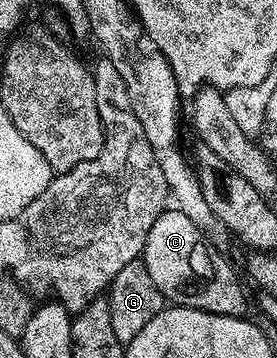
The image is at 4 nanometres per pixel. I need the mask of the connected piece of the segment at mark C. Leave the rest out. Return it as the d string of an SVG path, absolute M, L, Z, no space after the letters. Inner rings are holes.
M176 207L166 208L147 231L143 260L151 283L159 287L166 302L215 315L245 317L245 289L229 261L208 241L206 234Z

